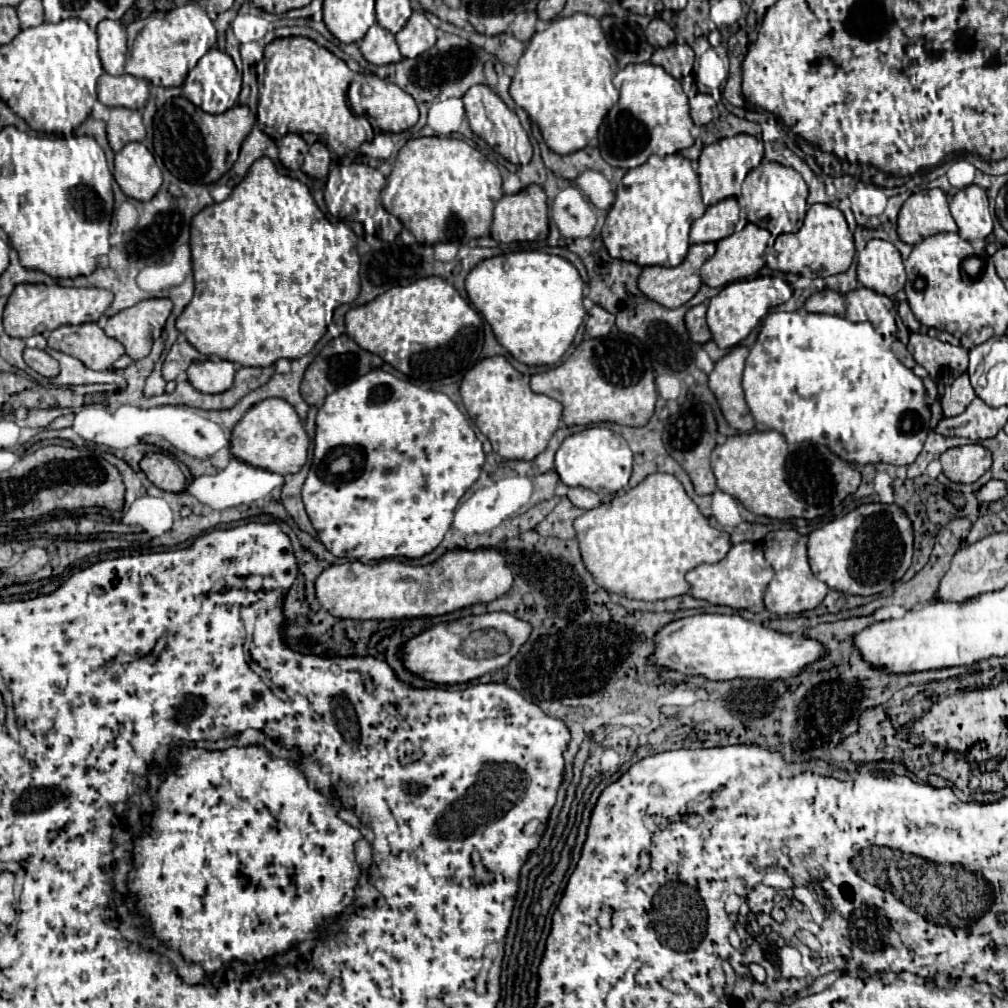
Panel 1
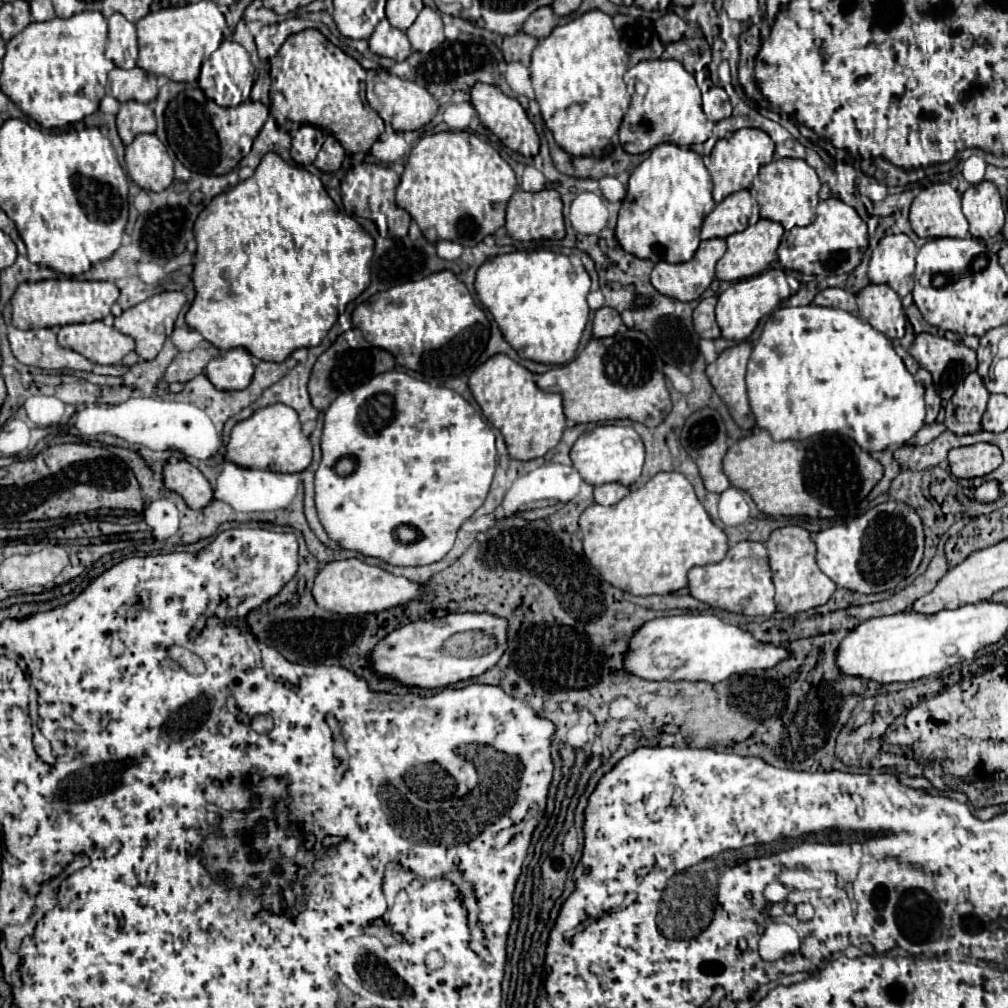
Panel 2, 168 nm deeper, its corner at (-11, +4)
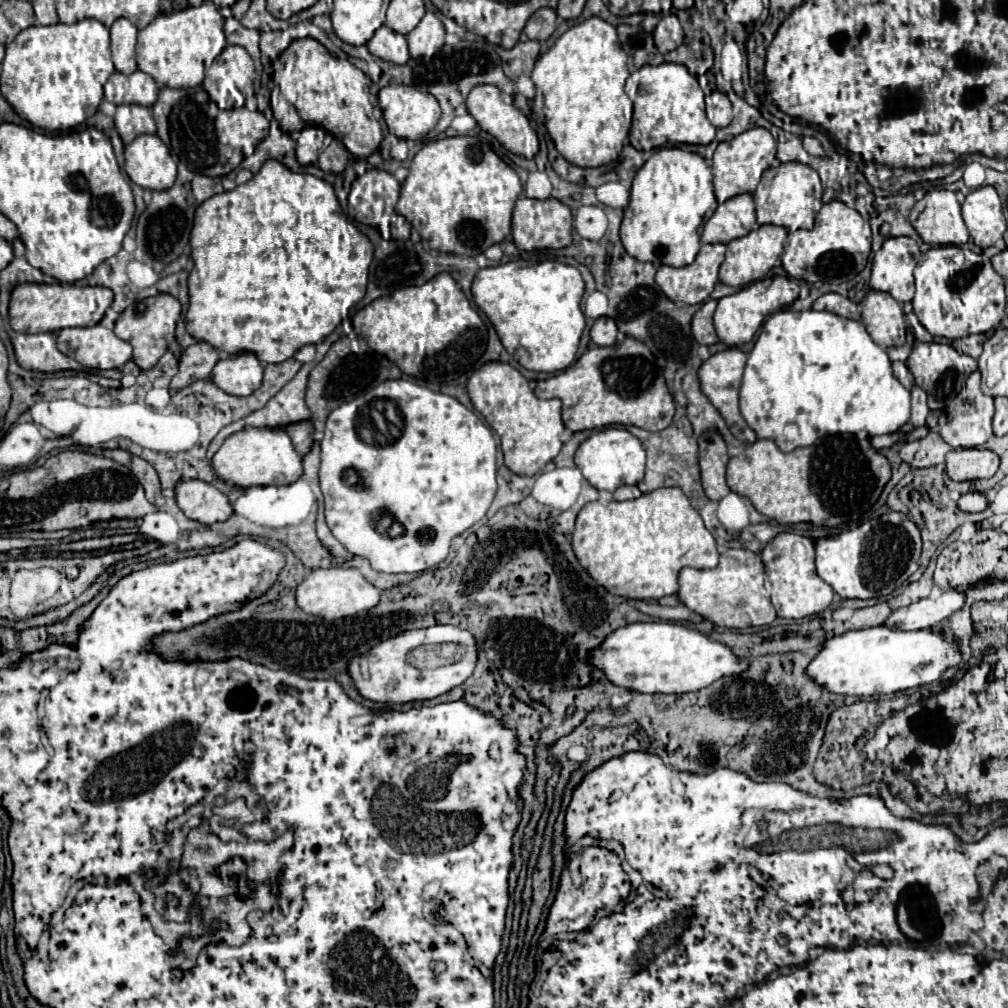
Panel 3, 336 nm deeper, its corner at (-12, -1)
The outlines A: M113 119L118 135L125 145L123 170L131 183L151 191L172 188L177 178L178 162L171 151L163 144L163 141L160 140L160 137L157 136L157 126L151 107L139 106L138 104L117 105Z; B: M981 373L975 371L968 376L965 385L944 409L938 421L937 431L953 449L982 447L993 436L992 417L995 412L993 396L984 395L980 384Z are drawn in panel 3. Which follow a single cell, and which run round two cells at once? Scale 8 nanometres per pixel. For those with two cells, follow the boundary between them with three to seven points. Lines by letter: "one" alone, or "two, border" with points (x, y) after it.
A: two, border (156, 134), (142, 133), (125, 145)
B: one

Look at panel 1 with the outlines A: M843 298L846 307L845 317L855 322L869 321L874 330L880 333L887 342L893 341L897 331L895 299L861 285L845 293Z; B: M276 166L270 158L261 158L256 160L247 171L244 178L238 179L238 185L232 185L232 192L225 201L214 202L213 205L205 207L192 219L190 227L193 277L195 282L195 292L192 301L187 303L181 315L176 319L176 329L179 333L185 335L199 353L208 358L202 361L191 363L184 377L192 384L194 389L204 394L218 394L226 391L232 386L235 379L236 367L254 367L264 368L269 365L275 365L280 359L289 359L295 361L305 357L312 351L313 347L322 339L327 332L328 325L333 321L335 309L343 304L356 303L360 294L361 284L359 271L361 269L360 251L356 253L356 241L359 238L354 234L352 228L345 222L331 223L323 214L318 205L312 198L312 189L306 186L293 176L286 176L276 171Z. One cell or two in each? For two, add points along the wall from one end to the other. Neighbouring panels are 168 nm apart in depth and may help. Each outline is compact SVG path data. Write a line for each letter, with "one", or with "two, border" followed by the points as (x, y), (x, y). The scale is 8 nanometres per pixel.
A: one
B: two, border (208, 357), (213, 356), (219, 359), (230, 360), (236, 366)

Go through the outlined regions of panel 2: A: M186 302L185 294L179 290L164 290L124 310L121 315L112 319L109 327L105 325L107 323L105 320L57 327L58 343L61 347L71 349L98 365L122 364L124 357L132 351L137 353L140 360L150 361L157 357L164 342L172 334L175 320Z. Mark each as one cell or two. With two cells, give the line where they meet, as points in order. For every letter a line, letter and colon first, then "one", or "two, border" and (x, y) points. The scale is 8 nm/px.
A: two, border (112, 323), (118, 330), (132, 338), (134, 350)

